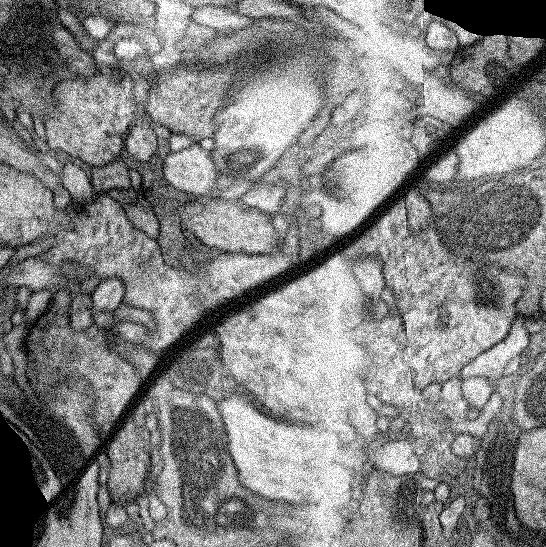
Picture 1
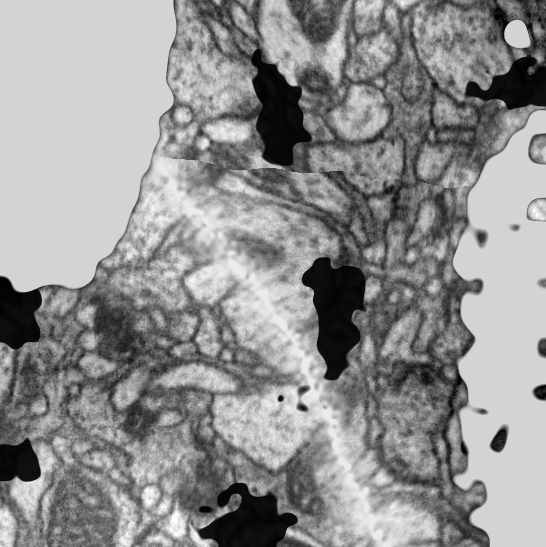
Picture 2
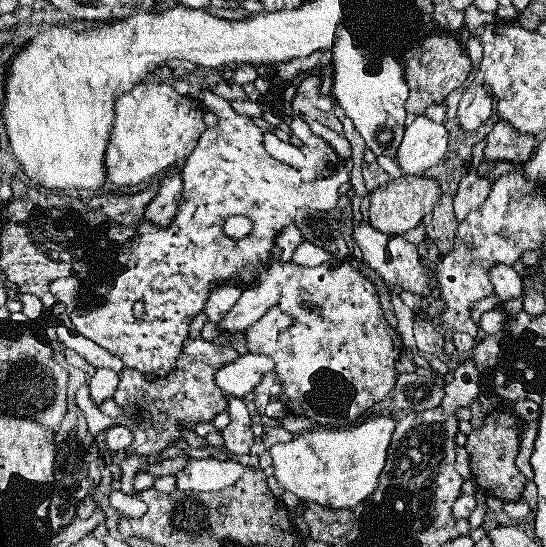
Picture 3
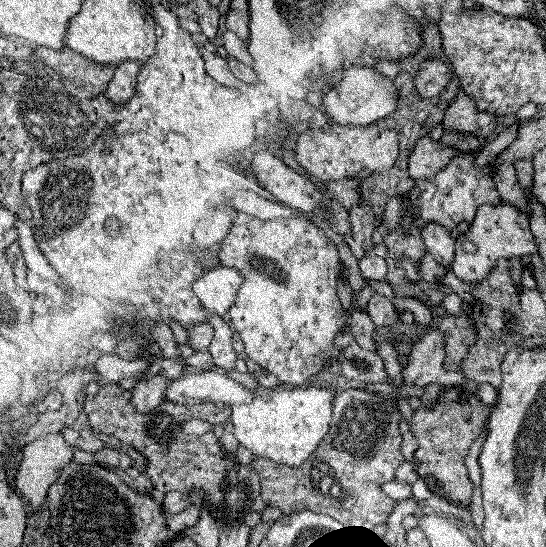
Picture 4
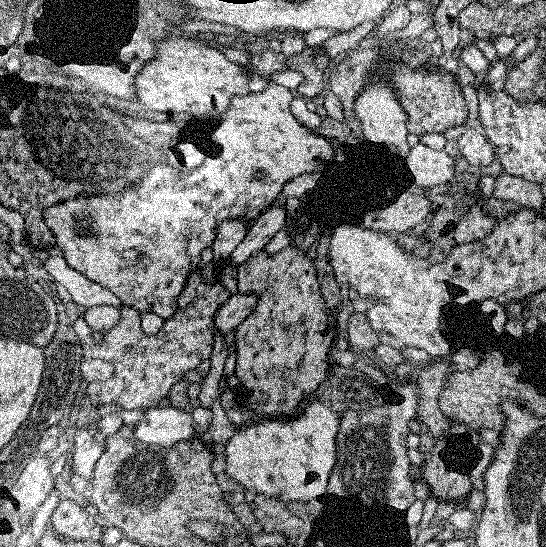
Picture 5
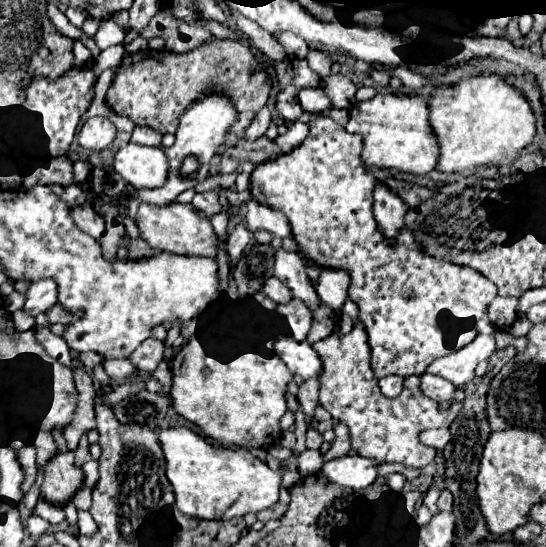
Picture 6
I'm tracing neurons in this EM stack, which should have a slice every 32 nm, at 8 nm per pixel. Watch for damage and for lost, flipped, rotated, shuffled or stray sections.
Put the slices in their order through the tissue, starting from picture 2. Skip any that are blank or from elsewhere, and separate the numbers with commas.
2, 4, 3, 1, 5, 6

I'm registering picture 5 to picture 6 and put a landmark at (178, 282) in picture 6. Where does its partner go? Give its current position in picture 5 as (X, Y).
(361, 255)

